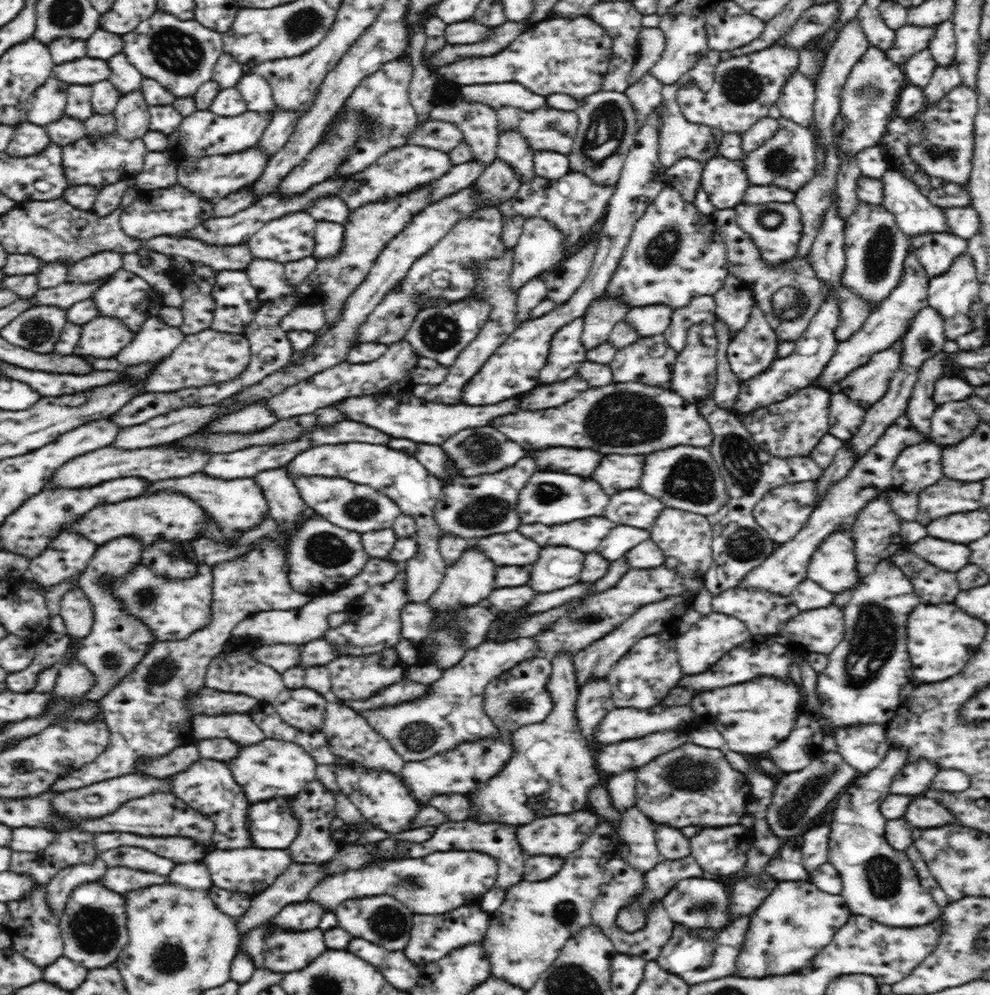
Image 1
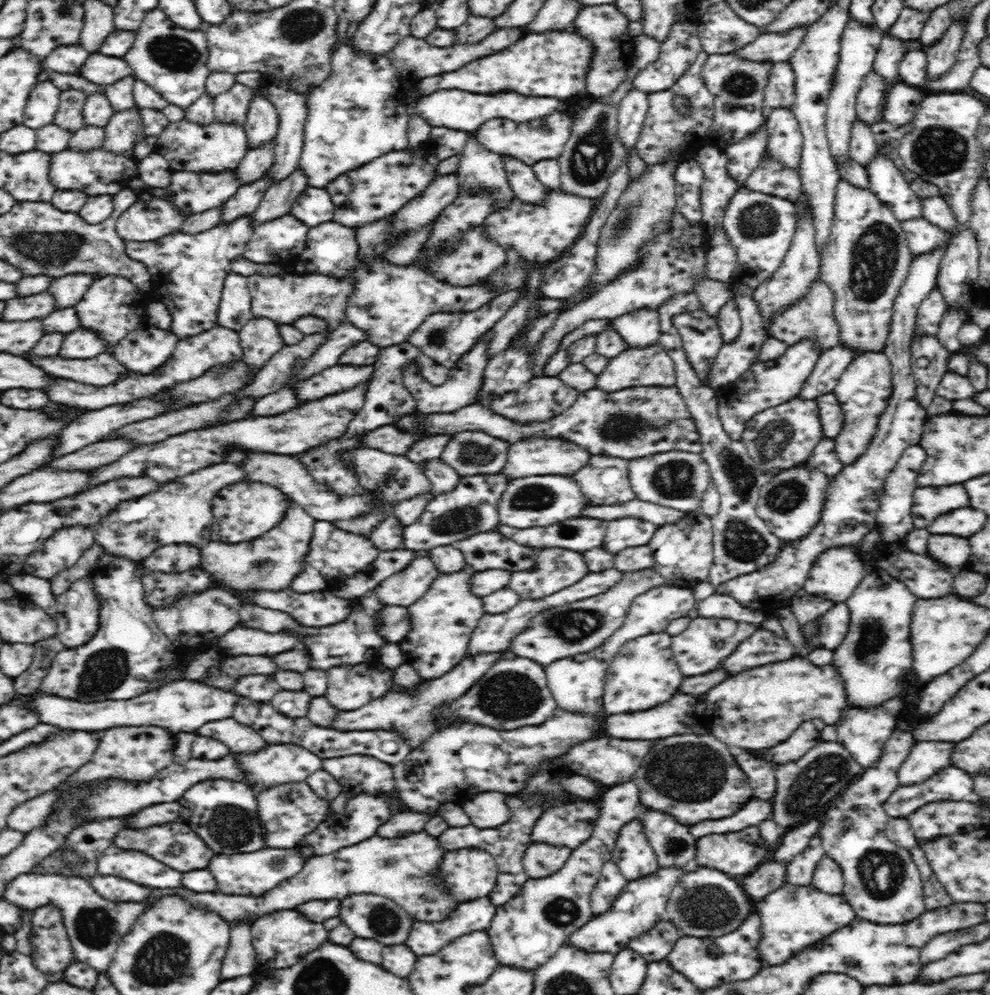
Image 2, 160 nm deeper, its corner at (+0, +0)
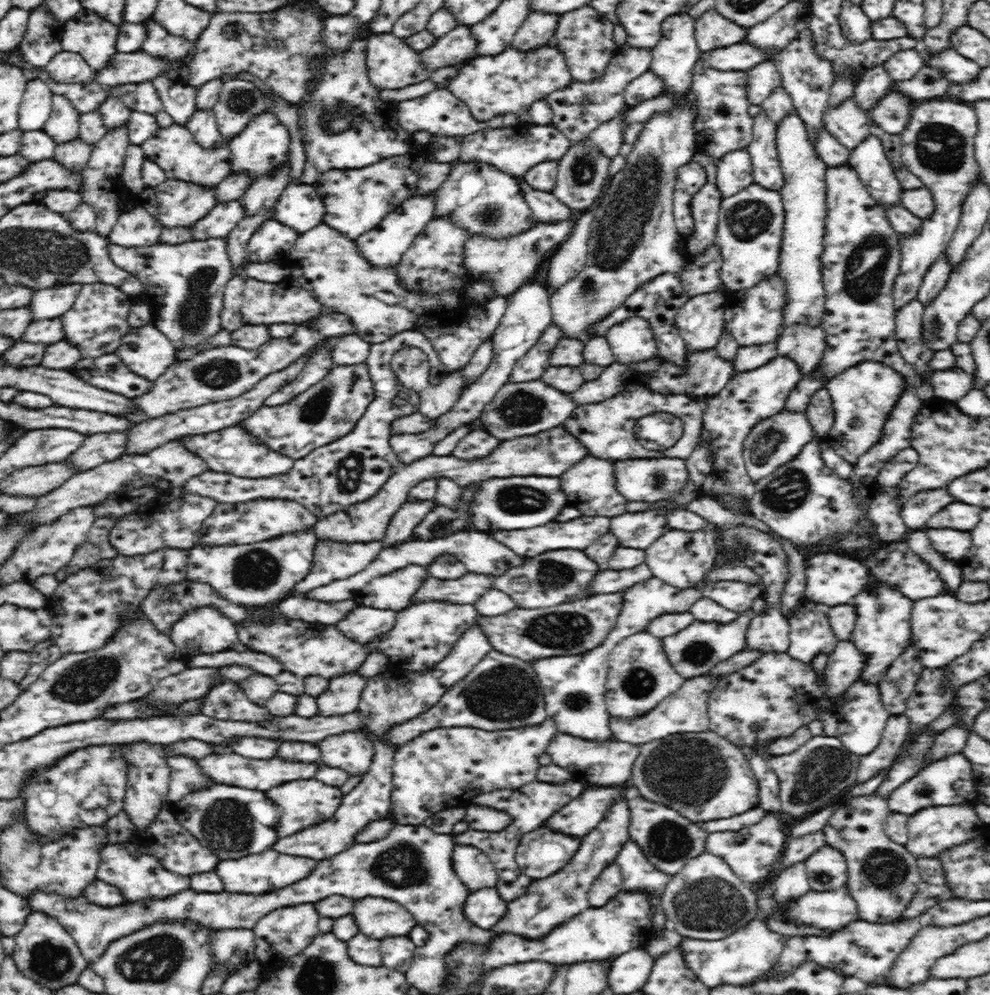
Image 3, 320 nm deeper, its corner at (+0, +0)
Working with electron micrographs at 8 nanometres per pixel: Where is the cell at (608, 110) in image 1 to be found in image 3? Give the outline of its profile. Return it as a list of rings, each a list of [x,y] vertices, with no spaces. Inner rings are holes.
[[[586,137],[572,142],[568,152],[557,161],[558,174],[553,195],[571,210],[586,212],[595,207],[606,185],[604,182],[609,177],[611,159],[589,144]]]

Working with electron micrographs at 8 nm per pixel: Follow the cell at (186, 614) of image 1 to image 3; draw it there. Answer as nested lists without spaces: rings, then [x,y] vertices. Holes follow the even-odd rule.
[[[202,606],[184,614],[170,630],[172,642],[189,658],[224,650],[242,651],[237,627],[219,608]]]

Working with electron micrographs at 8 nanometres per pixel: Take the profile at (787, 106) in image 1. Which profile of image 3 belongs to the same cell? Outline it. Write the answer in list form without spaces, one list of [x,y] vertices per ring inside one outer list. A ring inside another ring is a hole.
[[[773,60],[764,61],[749,68],[746,74],[745,89],[750,104],[761,105],[777,86],[783,84],[781,74]]]

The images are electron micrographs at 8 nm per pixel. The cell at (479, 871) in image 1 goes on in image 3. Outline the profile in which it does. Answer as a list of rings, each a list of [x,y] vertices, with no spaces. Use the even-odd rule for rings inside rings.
[[[456,844],[452,856],[452,869],[470,892],[496,886],[497,872],[494,864],[475,846]]]

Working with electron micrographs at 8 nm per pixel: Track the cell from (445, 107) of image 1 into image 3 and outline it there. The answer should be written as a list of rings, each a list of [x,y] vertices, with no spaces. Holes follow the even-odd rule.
[[[477,160],[453,164],[447,179],[440,185],[435,194],[433,218],[447,218],[456,226],[465,228],[470,237],[474,237],[476,234],[483,234],[484,237],[496,241],[516,237],[516,234],[520,234],[524,230],[530,230],[532,224],[536,221],[524,198],[524,193],[522,193],[520,184],[518,184],[518,179],[494,168],[493,164],[486,164]]]

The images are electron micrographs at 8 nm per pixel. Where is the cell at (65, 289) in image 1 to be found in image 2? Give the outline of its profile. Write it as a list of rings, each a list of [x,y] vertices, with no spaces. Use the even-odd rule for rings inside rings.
[[[48,291],[32,296],[14,297],[6,300],[1,318],[5,322],[23,322],[44,319],[56,310],[54,298]]]

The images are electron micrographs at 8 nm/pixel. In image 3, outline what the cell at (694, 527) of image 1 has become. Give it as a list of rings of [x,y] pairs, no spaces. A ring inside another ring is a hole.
[[[671,528],[645,550],[645,563],[650,567],[654,577],[676,588],[686,589],[704,580],[712,570],[716,549],[719,549],[718,538],[709,530],[685,531]]]

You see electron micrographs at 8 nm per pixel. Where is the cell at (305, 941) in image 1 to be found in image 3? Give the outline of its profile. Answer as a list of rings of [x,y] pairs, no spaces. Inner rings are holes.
[[[315,903],[299,904],[298,906],[282,907],[263,916],[252,929],[255,939],[253,959],[261,962],[279,964],[294,955],[299,955],[318,936],[318,916]]]

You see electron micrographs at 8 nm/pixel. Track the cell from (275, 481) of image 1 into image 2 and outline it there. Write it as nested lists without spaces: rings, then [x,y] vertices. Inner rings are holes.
[[[289,499],[286,516],[280,525],[271,528],[260,538],[236,544],[215,540],[206,542],[206,546],[200,548],[200,568],[209,576],[214,576],[219,587],[236,595],[248,590],[286,590],[291,588],[292,580],[304,568],[316,522],[302,506]]]

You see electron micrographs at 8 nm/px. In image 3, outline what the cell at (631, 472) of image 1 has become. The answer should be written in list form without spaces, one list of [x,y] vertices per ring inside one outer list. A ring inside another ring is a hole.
[[[586,456],[582,462],[574,464],[572,470],[568,470],[564,476],[560,476],[562,490],[568,496],[570,502],[574,502],[576,510],[580,510],[584,516],[608,516],[613,518],[626,512],[626,498],[616,492],[614,486],[614,464],[608,460],[598,460],[594,456]]]

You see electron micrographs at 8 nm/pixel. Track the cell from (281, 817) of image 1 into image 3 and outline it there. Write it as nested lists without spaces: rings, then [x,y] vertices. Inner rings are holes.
[[[314,778],[310,780],[294,780],[294,782],[286,782],[282,786],[276,786],[266,793],[268,798],[276,802],[278,806],[282,806],[286,810],[286,814],[282,812],[282,820],[276,826],[276,834],[278,838],[284,838],[291,834],[296,834],[312,825],[319,825],[326,822],[334,816],[335,810],[342,802],[342,792],[336,786],[327,786]]]

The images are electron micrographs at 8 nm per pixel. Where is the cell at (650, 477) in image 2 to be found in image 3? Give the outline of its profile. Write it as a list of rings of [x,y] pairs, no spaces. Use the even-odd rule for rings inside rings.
[[[656,456],[656,458],[640,458],[640,460],[618,460],[618,462],[614,462],[614,470],[616,470],[616,474],[614,474],[616,476],[616,490],[634,502],[654,503],[658,500],[671,500],[671,496],[677,493],[690,479],[686,461],[681,458]]]

